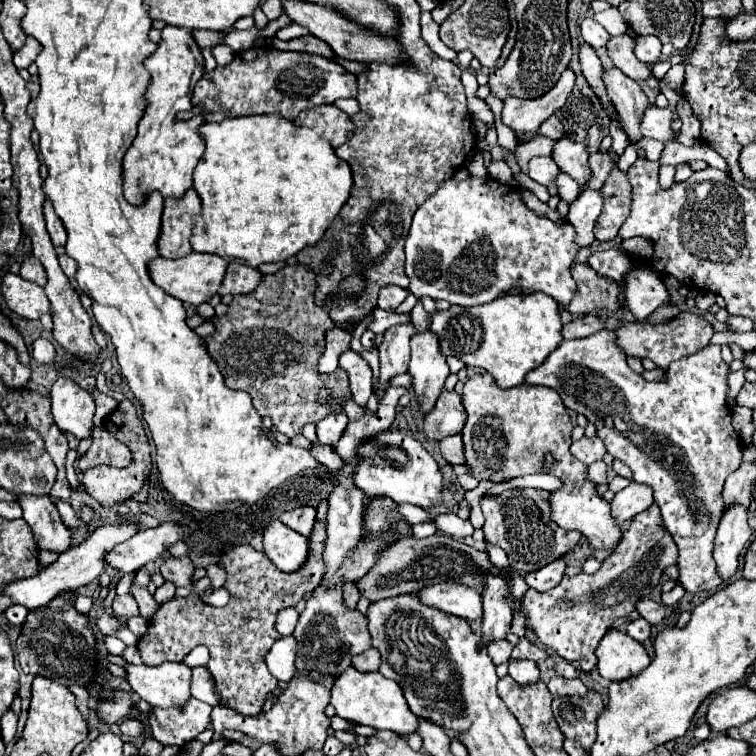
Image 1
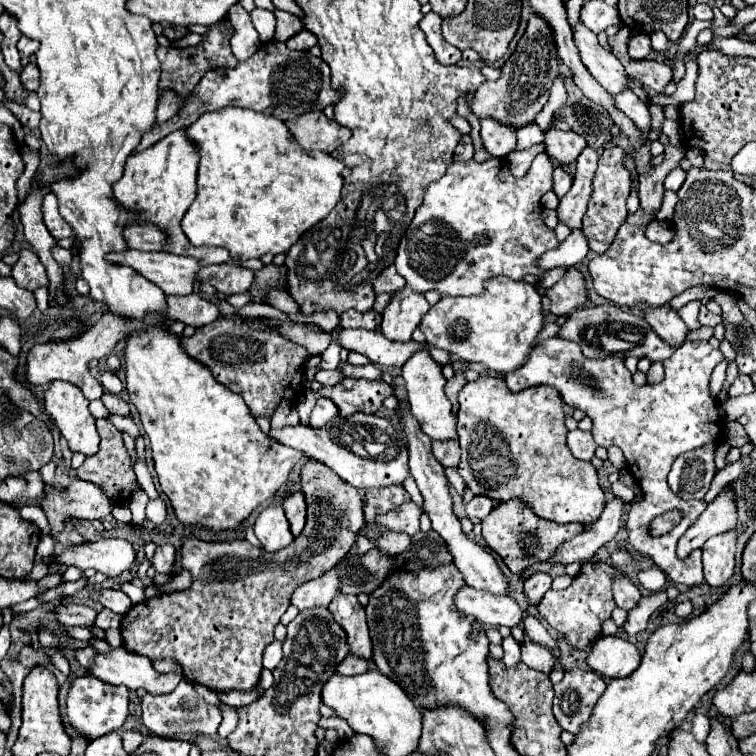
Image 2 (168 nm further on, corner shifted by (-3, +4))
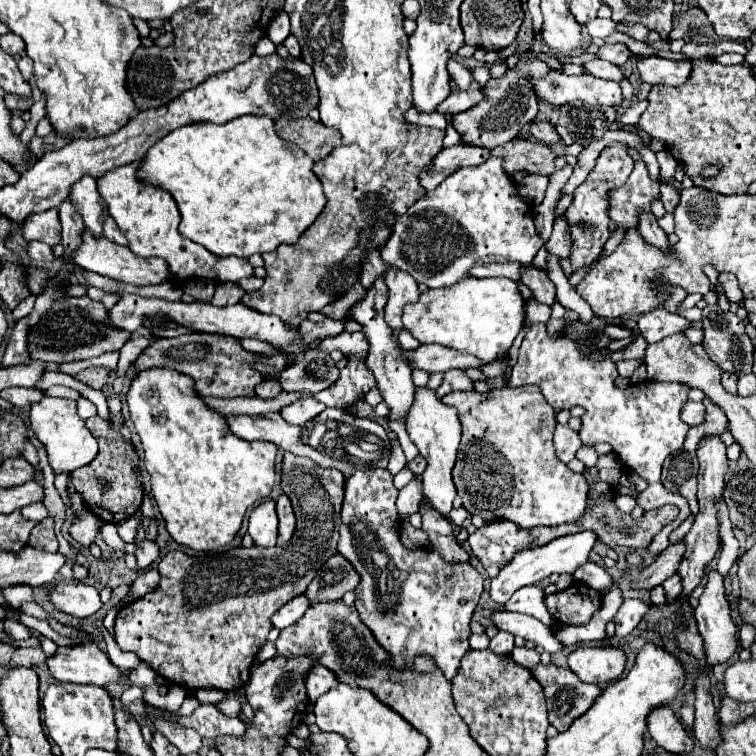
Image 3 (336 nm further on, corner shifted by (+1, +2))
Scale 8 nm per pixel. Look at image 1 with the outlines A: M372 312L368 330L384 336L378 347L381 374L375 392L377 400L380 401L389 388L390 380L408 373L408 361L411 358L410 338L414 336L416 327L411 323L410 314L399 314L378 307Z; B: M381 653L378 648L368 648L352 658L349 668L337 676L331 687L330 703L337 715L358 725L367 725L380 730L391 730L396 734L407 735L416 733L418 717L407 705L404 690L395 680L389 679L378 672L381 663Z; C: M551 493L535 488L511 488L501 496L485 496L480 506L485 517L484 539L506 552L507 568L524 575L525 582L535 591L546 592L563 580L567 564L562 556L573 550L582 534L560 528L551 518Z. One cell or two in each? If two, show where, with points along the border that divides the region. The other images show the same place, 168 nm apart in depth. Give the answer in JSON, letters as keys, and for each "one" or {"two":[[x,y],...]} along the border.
{"A":{"two":[[410,323],[393,325],[384,335]]},"B":{"two":[[351,666],[361,671],[377,671]]},"C":{"two":[[561,558],[553,559],[543,567],[529,571],[524,575]]}}

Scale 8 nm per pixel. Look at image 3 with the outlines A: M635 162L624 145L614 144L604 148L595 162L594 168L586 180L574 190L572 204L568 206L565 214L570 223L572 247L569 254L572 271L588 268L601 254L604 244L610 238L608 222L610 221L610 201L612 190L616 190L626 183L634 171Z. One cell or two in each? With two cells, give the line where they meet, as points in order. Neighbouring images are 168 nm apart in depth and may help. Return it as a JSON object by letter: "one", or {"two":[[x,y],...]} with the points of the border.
{"A":"one"}

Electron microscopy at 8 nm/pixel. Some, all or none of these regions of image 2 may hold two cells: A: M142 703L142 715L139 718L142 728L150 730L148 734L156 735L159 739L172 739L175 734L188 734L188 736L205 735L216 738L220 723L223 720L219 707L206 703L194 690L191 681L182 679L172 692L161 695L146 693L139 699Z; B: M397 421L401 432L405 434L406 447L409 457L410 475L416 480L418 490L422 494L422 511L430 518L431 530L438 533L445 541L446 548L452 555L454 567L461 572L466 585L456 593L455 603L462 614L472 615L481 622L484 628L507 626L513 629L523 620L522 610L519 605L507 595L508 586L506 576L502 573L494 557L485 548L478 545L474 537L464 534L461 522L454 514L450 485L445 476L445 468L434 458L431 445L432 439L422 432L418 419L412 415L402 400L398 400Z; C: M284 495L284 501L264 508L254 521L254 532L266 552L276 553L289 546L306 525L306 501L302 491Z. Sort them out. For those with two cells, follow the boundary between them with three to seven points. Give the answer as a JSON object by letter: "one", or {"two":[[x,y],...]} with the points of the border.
{"A":"one","B":{"two":[[466,585],[486,590],[506,595]]},"C":{"two":[[279,502],[289,524],[289,530],[295,536]]}}

